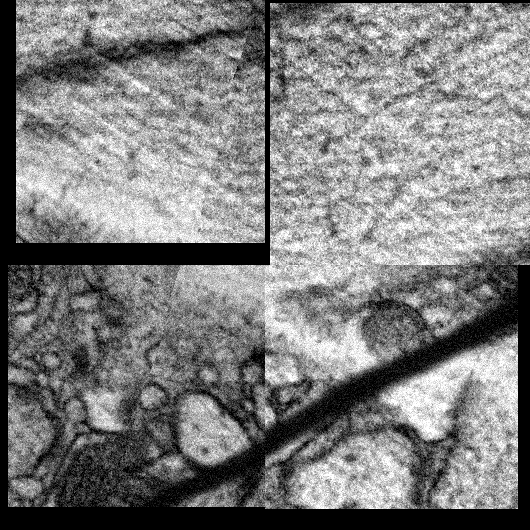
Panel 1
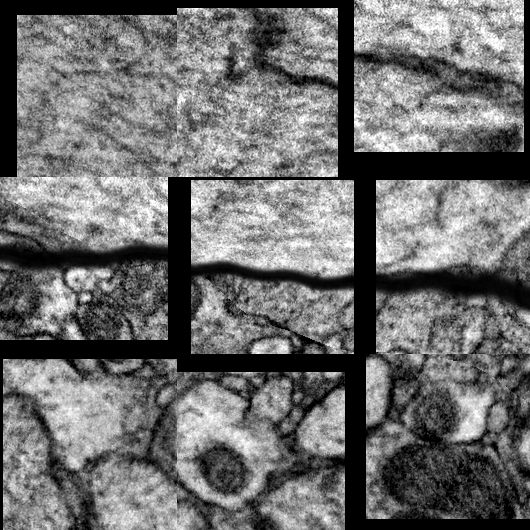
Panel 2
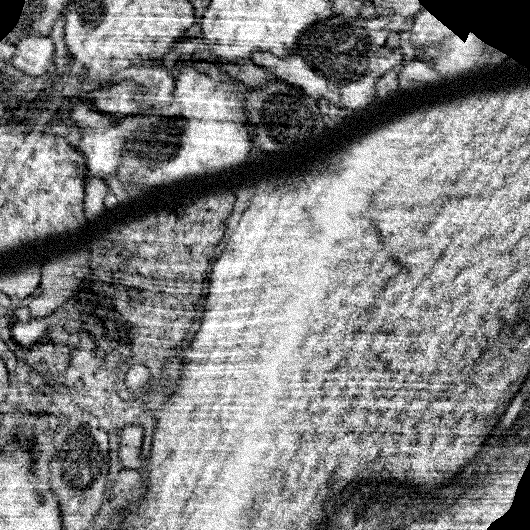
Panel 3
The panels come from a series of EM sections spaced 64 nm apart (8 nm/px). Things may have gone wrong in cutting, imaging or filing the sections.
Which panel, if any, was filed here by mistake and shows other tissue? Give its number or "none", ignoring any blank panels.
none

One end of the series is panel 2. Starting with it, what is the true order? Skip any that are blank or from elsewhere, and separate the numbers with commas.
2, 1, 3

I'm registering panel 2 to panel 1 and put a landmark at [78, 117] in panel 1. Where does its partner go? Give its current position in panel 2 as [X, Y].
[465, 129]

